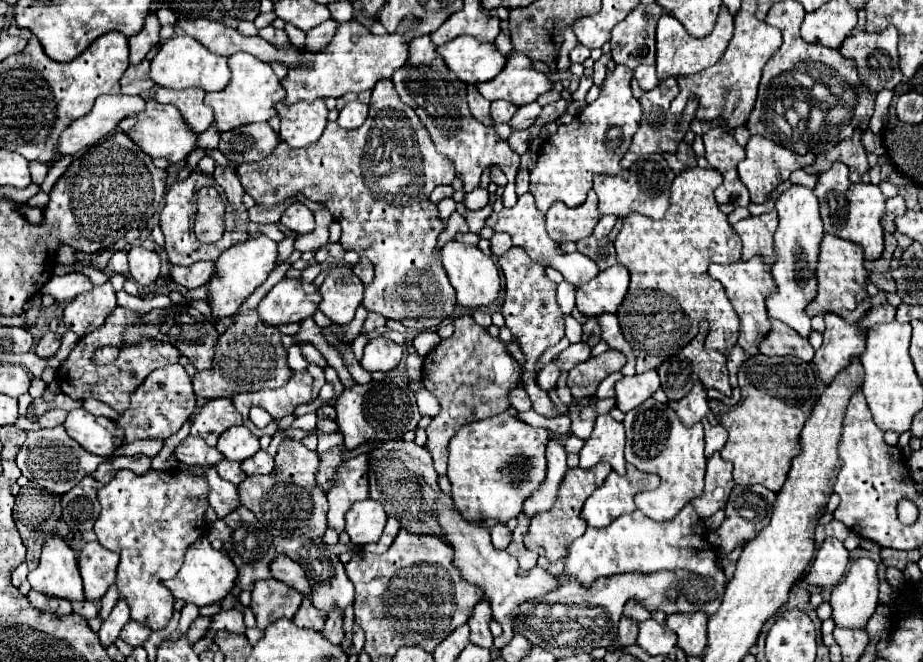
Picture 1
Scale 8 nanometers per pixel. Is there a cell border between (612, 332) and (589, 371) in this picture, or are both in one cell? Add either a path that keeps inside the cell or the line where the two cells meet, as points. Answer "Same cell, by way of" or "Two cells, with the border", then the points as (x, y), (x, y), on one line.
Two cells, with the border (610, 348), (619, 350), (621, 353), (623, 353), (623, 355), (625, 355), (626, 363), (621, 370)

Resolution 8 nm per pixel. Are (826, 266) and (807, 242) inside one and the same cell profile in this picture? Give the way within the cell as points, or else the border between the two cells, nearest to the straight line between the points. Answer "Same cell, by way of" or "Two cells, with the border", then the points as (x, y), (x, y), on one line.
Two cells, with the border (812, 318), (809, 317), (809, 315), (807, 315), (806, 308), (807, 305), (817, 296), (818, 283), (815, 271), (819, 256), (820, 244), (826, 232)

